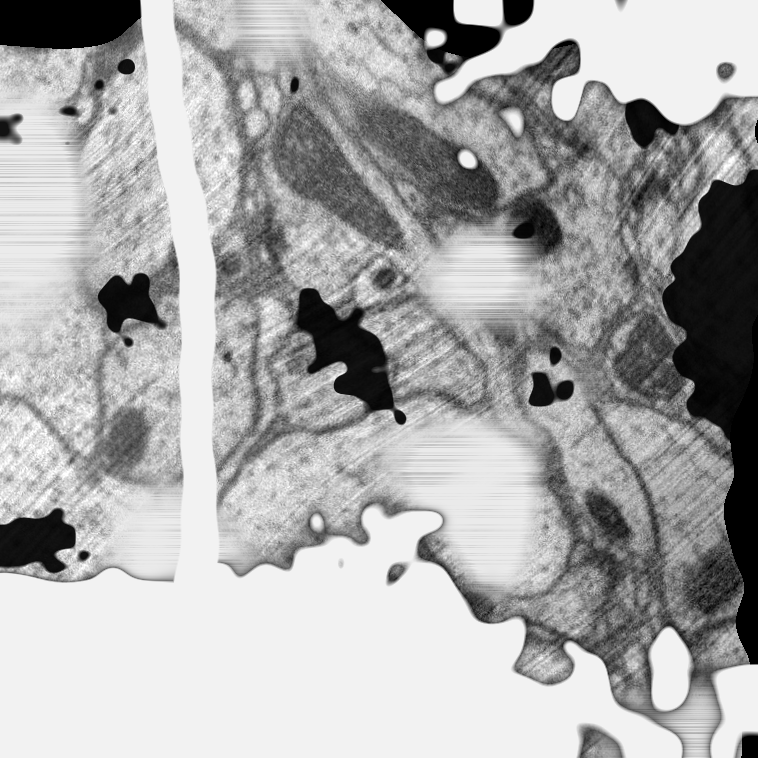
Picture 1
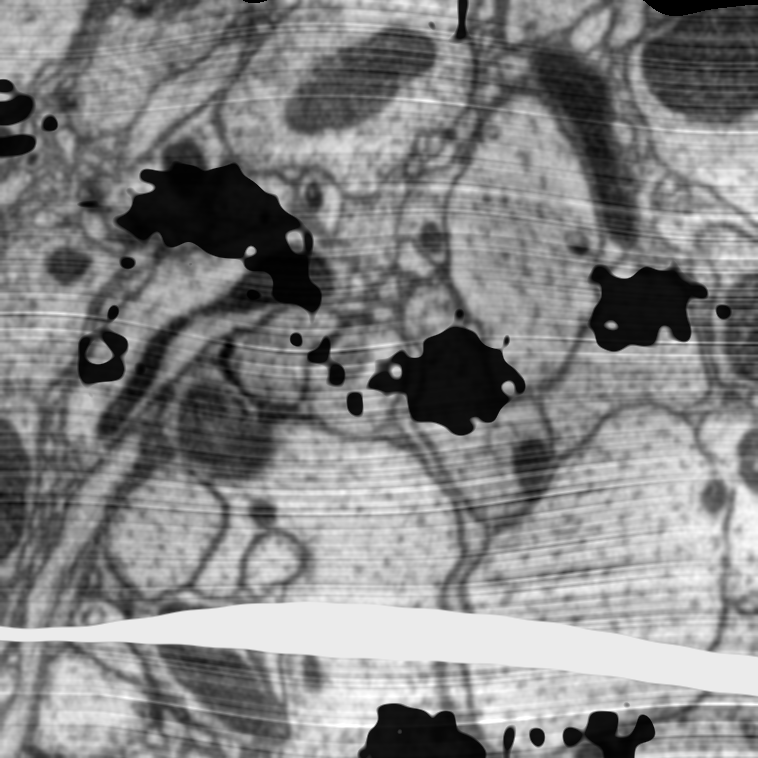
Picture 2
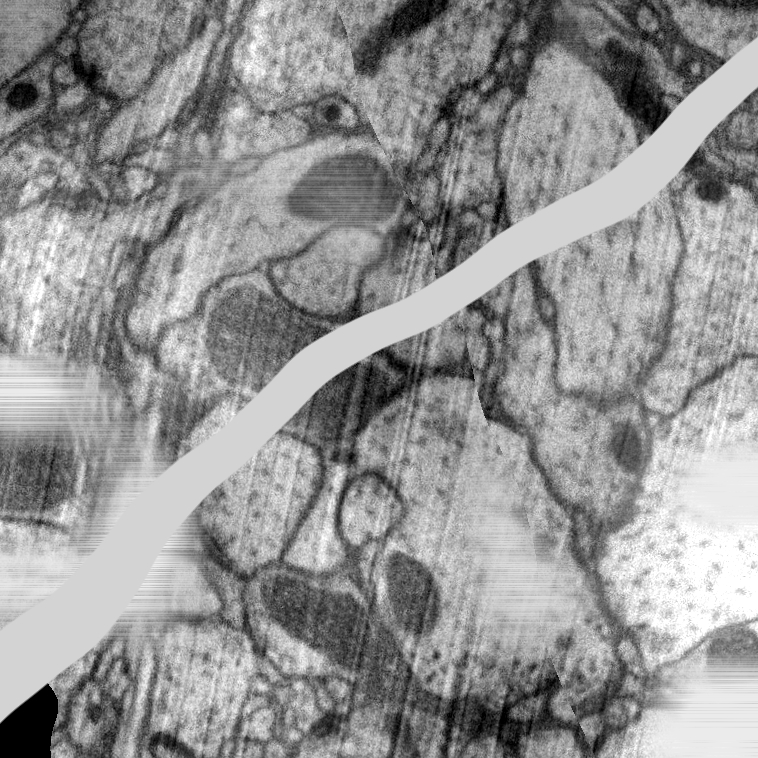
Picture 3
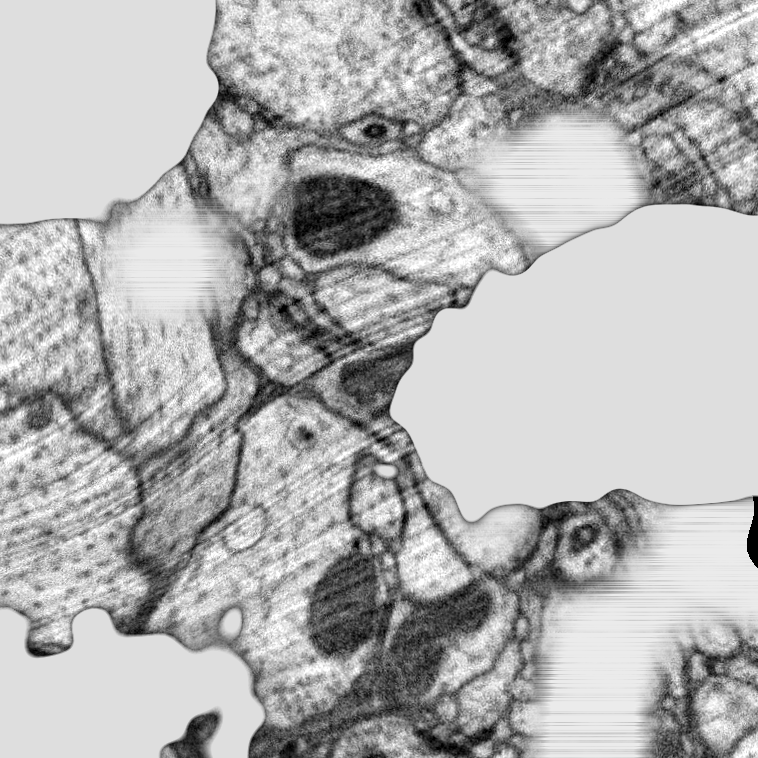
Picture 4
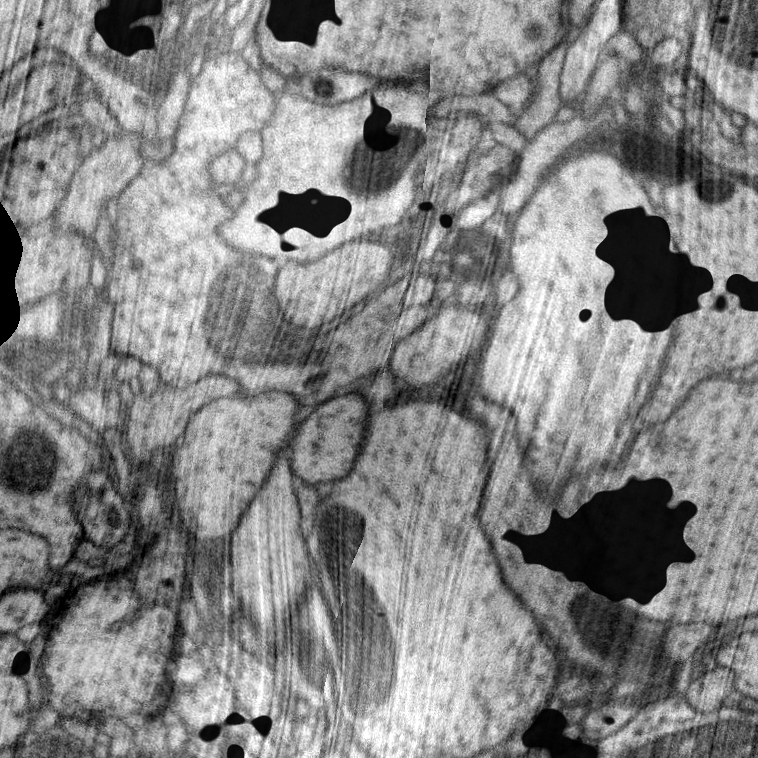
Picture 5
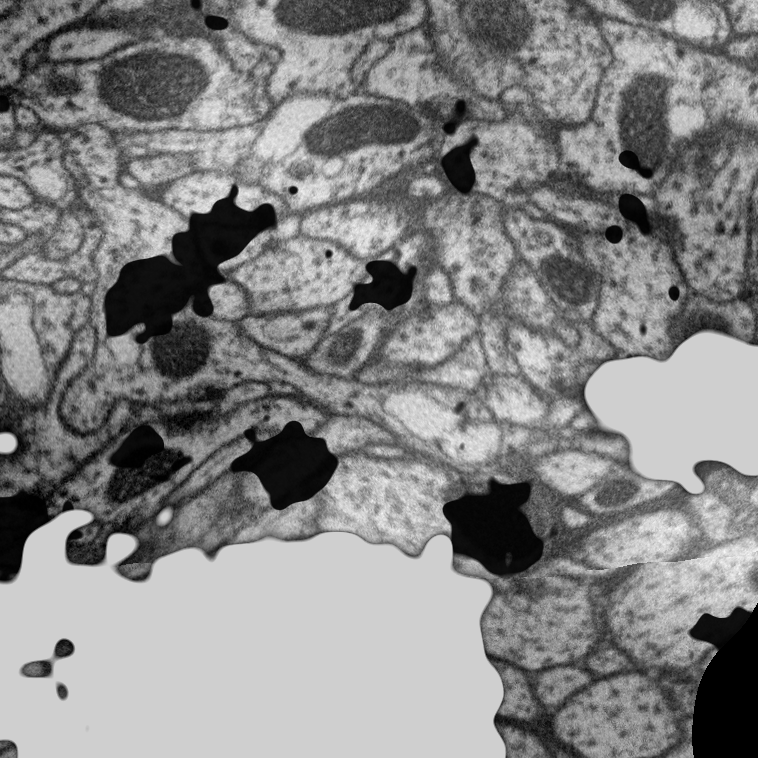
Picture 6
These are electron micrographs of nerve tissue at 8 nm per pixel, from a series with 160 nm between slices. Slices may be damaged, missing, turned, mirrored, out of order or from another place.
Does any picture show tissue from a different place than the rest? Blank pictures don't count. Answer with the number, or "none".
6

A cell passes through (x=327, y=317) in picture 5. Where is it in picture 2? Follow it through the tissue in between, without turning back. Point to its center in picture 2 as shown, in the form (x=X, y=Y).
(x=271, y=366)

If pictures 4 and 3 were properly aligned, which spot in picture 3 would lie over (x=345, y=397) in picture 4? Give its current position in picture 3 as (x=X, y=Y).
(x=400, y=400)

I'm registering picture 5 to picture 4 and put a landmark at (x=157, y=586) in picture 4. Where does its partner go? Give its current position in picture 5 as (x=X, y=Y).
(x=530, y=582)

